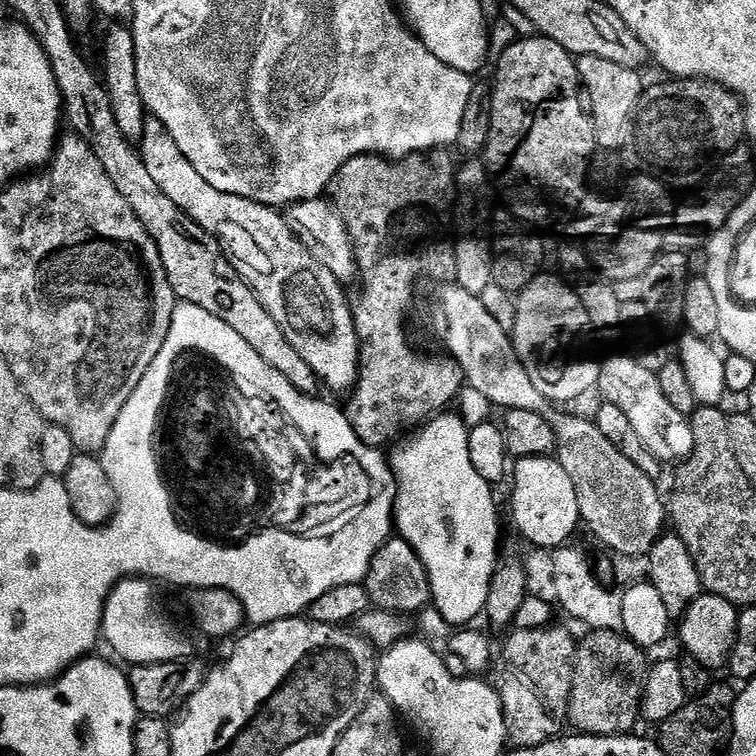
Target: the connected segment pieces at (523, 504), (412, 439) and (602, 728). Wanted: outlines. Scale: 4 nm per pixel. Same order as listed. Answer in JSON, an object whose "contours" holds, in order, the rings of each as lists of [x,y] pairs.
{"contours":[[[[535,456],[525,460],[516,460],[510,472],[512,484],[512,520],[516,528],[536,548],[555,550],[565,547],[568,540],[581,527],[578,510],[578,494],[570,474],[552,456]]],[[[448,415],[433,416],[423,427],[407,437],[408,444],[400,442],[391,449],[390,472],[393,477],[396,475],[394,528],[398,536],[409,543],[422,560],[432,587],[431,603],[442,614],[444,621],[453,626],[468,626],[484,616],[486,594],[490,594],[490,582],[502,559],[500,512],[492,497],[493,485],[488,484],[486,478],[474,470],[474,462],[470,462],[469,427],[463,415]]],[[[592,630],[585,640],[579,641],[576,650],[576,665],[572,675],[572,693],[568,703],[568,724],[577,733],[585,736],[626,736],[633,731],[636,720],[641,719],[640,699],[644,693],[644,679],[650,667],[649,653],[639,648],[623,632]]]]}

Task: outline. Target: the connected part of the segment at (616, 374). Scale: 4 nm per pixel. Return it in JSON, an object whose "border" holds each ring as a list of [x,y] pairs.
{"border":[[[635,355],[612,356],[608,361],[605,359],[600,366],[598,392],[604,395],[607,403],[618,406],[618,410],[630,418],[630,426],[634,426],[638,438],[646,442],[646,450],[650,450],[650,454],[657,456],[661,462],[683,462],[694,450],[691,419],[674,410],[666,394],[662,394],[662,386],[658,386],[656,373],[639,364]]]}

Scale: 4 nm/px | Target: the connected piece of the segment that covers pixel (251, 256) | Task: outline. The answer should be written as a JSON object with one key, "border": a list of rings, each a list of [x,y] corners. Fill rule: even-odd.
{"border":[[[150,118],[144,127],[144,137],[138,142],[139,154],[143,158],[147,170],[153,176],[154,182],[158,182],[159,188],[174,202],[174,206],[178,206],[187,214],[194,222],[198,222],[198,226],[202,226],[210,235],[220,243],[220,249],[224,251],[224,255],[234,266],[234,270],[238,270],[238,274],[245,280],[252,289],[256,291],[256,297],[262,302],[262,306],[266,306],[266,310],[270,314],[270,318],[274,318],[274,322],[278,322],[278,326],[282,326],[282,330],[286,334],[286,338],[290,342],[290,346],[294,346],[294,350],[298,350],[298,354],[302,354],[302,358],[306,358],[306,366],[310,366],[310,370],[314,370],[314,374],[320,380],[321,385],[325,389],[329,388],[332,392],[351,393],[356,386],[356,379],[360,377],[360,339],[358,338],[358,330],[356,329],[356,319],[352,313],[352,304],[350,296],[344,293],[345,285],[334,274],[330,274],[330,270],[326,270],[326,266],[322,266],[318,262],[318,258],[314,258],[314,254],[310,254],[310,250],[306,250],[306,246],[302,246],[302,242],[290,230],[287,219],[277,209],[268,208],[265,204],[259,204],[253,200],[247,200],[241,196],[234,194],[226,194],[222,190],[214,190],[214,186],[210,186],[210,182],[206,182],[206,178],[202,178],[202,174],[198,174],[198,170],[194,170],[194,166],[190,166],[190,158],[186,158],[186,154],[182,154],[182,150],[178,150],[178,145],[174,143],[174,138],[170,138],[170,130],[166,130],[166,126],[162,121]]]}

